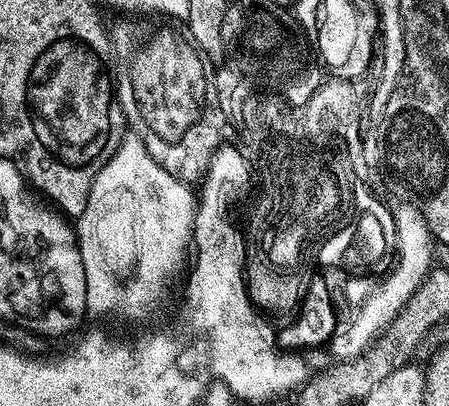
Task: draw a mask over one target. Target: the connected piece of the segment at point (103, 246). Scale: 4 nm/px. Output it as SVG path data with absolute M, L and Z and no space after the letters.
M126 134L115 154L99 170L89 191L87 206L81 216L76 217L77 245L83 258L83 274L87 282L85 306L90 313L109 312L118 308L121 312L137 312L145 308L161 292L169 271L176 264L189 238L195 216L195 200L189 193L190 185L175 178L163 166L151 158L145 143L136 134Z

